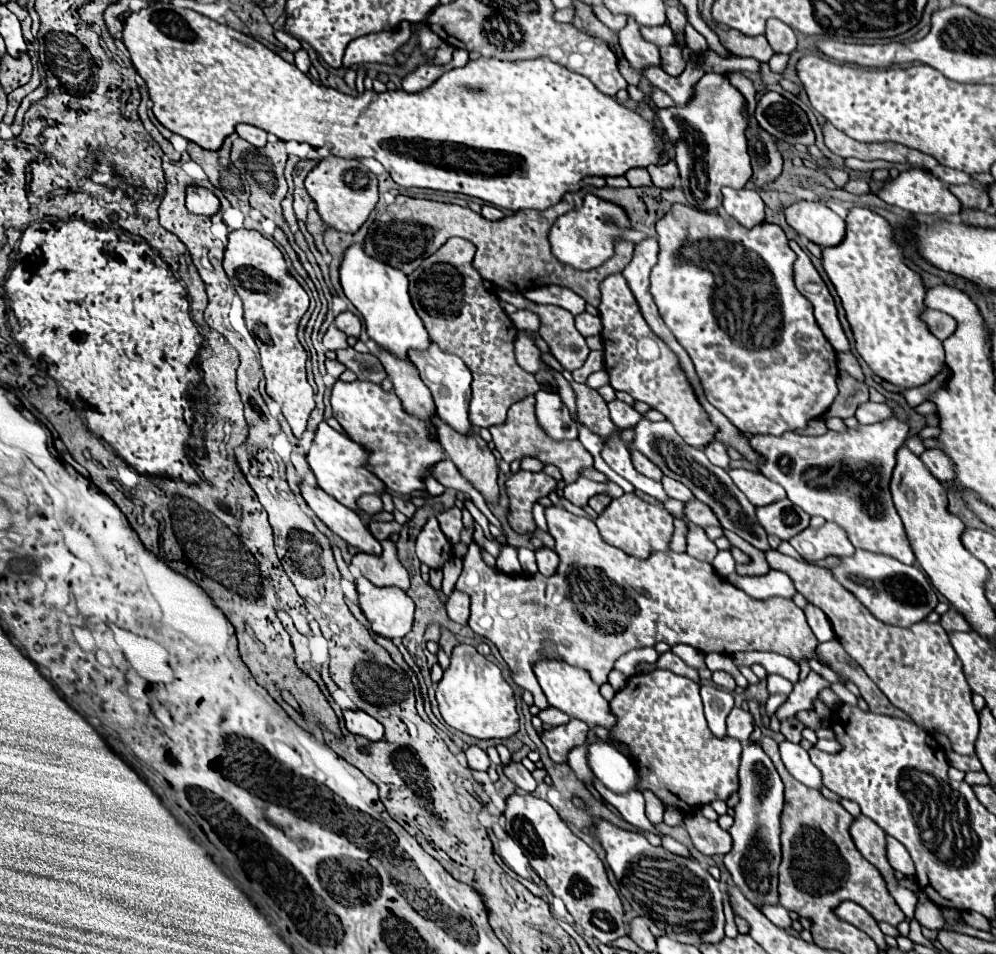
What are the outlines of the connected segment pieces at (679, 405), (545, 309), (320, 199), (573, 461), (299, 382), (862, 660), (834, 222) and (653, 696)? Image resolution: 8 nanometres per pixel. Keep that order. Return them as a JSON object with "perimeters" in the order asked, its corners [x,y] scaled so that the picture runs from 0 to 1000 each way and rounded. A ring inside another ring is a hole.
{"perimeters":[[[[624,286],[610,288],[602,297],[602,334],[604,334],[604,357],[606,357],[606,389],[612,393],[612,406],[618,410],[629,410],[639,420],[647,420],[653,425],[653,429],[663,431],[679,450],[679,454],[695,469],[705,471],[713,462],[717,462],[719,448],[715,445],[711,433],[703,429],[703,422],[699,420],[699,412],[695,404],[691,404],[691,395],[687,395],[687,389],[683,387],[683,381],[679,378],[679,372],[667,362],[663,353],[657,353],[655,345],[647,336],[643,322],[639,320],[639,313],[635,311],[635,305],[631,303],[631,297],[627,295]],[[645,353],[653,353],[663,364],[663,374],[659,378],[647,378],[641,368],[639,360]]],[[[502,305],[500,311],[518,320],[520,324],[530,324],[542,332],[542,353],[550,360],[552,370],[562,378],[562,383],[570,389],[582,387],[592,370],[586,353],[576,343],[576,332],[568,324],[558,320],[538,320],[526,313],[522,307]]],[[[331,162],[309,181],[305,194],[311,206],[317,211],[323,232],[345,244],[357,244],[380,211],[380,188],[369,175],[365,175],[357,167],[343,167]]],[[[530,414],[528,418],[516,422],[510,431],[510,439],[506,445],[498,445],[492,450],[494,460],[498,471],[502,473],[504,481],[514,485],[516,481],[524,481],[524,479],[536,479],[542,481],[544,485],[554,485],[558,487],[568,506],[576,506],[580,502],[580,494],[586,490],[594,490],[594,477],[586,471],[586,466],[576,460],[576,462],[554,462],[546,450],[542,450],[542,445],[538,445],[538,433],[536,433],[536,414]]],[[[239,240],[229,246],[225,284],[245,318],[247,343],[255,351],[261,366],[267,412],[283,425],[283,433],[295,456],[303,458],[307,452],[307,441],[315,429],[315,410],[307,397],[307,368],[297,353],[299,336],[309,326],[309,309],[291,288],[281,261],[259,242]]],[[[779,575],[769,578],[769,586],[773,596],[789,601],[795,607],[797,617],[813,634],[819,634],[829,643],[847,682],[869,703],[898,741],[912,747],[912,752],[930,768],[948,768],[960,789],[980,791],[978,777],[982,773],[982,747],[976,741],[976,724],[970,716],[964,691],[960,689],[950,661],[942,653],[924,651],[912,659],[890,655],[876,647],[831,596],[785,582]]],[[[803,211],[787,221],[791,236],[821,259],[839,259],[849,244],[849,234],[825,211]]],[[[659,701],[655,705],[639,705],[629,712],[629,720],[622,722],[612,735],[612,743],[618,749],[618,760],[612,764],[610,779],[620,783],[620,779],[631,783],[635,802],[641,808],[639,829],[655,829],[665,844],[677,846],[687,854],[695,852],[699,846],[713,844],[715,840],[729,840],[741,827],[741,806],[745,780],[740,775],[721,775],[711,764],[703,718],[691,710],[679,708],[669,701]]]]}

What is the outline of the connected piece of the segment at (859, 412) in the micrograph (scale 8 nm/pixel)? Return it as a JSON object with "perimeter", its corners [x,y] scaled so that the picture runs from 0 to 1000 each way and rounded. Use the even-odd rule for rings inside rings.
{"perimeter":[[[869,420],[865,425],[861,425],[859,429],[859,439],[861,443],[882,443],[886,439],[892,439],[896,437],[896,431],[892,425],[888,422],[876,422],[876,420]]]}

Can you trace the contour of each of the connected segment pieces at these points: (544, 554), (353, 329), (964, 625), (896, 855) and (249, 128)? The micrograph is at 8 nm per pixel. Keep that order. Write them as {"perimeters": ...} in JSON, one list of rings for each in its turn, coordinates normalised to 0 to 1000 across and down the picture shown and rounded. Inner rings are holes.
{"perimeters":[[[[544,573],[544,575],[538,578],[538,588],[540,588],[542,601],[548,603],[548,605],[552,605],[554,601],[558,601],[560,590],[562,590],[560,582],[558,582],[554,575],[550,575],[550,573]]],[[[345,326],[345,328],[341,328],[341,330],[337,332],[335,341],[337,341],[341,347],[345,347],[347,351],[353,351],[353,353],[357,353],[357,355],[361,353],[363,339],[361,339],[361,334],[359,334],[355,328],[351,328],[351,326]]],[[[956,636],[944,647],[944,655],[950,661],[974,661],[976,659],[976,655],[970,651],[970,647],[964,640],[956,638]]],[[[892,877],[892,886],[890,886],[892,894],[892,905],[896,907],[896,911],[900,911],[902,915],[906,915],[908,919],[916,919],[918,917],[918,907],[916,907],[916,900],[912,896],[912,892],[908,890],[908,886],[896,877]]],[[[237,131],[237,139],[247,146],[249,150],[253,150],[255,154],[265,154],[267,152],[267,144],[269,139],[265,135],[259,135],[255,131]]]]}

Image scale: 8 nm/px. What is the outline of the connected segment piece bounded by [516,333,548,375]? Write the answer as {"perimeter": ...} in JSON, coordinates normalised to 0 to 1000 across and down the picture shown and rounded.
{"perimeter":[[[520,349],[520,355],[518,355],[518,378],[520,383],[530,389],[530,391],[540,391],[542,387],[550,387],[544,378],[542,378],[542,368],[540,364],[536,362],[534,353],[526,351],[526,349]]]}

